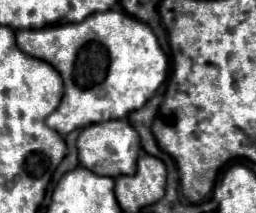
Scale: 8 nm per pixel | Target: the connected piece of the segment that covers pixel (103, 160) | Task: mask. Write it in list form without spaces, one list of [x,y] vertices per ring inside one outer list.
[[[108,120],[102,124],[90,124],[82,128],[78,136],[78,158],[84,168],[98,172],[100,176],[120,176],[120,174],[134,174],[136,158],[140,154],[140,136],[128,124],[128,120]]]

